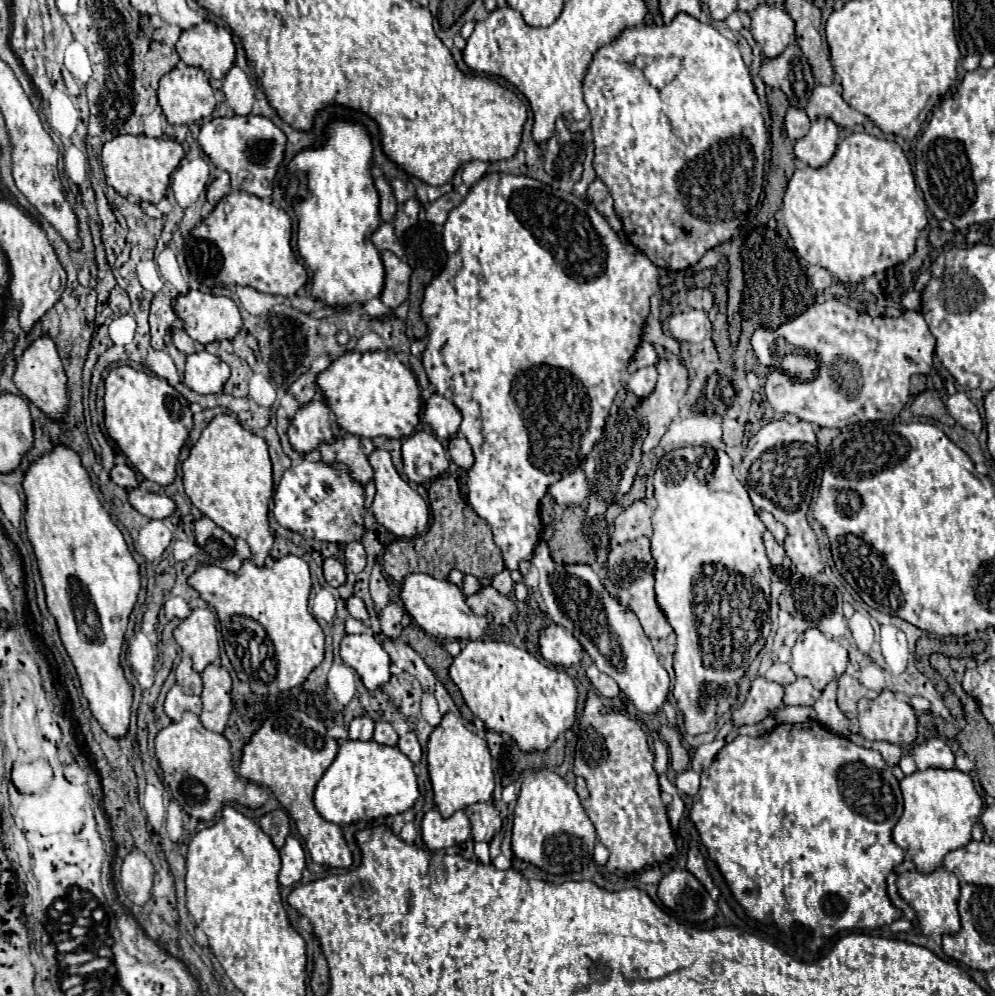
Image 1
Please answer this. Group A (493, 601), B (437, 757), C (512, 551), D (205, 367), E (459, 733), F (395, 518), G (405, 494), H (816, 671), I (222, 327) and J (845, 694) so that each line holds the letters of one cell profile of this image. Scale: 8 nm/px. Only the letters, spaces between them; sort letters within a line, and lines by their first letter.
A
B E
C
D
F G
H
I
J

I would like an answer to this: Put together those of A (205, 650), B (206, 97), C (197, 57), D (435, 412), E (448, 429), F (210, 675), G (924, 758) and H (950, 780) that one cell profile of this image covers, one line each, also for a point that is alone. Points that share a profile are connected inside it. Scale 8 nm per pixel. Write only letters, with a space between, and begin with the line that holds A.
A
B
C
D E
F
G
H

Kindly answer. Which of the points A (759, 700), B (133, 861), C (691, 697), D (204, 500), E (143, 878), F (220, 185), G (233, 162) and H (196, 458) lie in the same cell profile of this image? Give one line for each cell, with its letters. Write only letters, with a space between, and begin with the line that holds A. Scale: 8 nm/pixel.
A
B E
C
D H
F
G

